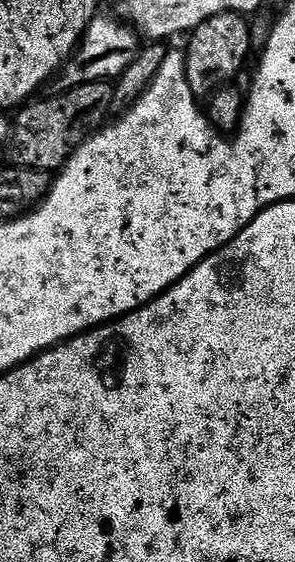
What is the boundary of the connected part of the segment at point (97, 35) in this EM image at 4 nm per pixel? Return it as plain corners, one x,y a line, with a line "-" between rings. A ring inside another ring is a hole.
97,16
93,18
88,29
84,31
84,36
72,57
57,70
56,77
51,79
52,94
65,94
66,91
72,90
76,86
90,82
115,80
122,72
126,72
126,68
130,68
130,64
142,49
142,39
127,22
116,16
111,17

